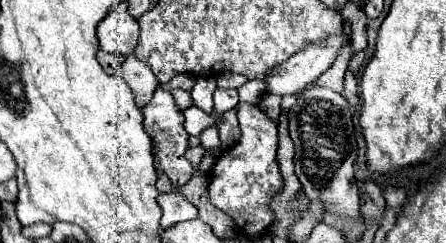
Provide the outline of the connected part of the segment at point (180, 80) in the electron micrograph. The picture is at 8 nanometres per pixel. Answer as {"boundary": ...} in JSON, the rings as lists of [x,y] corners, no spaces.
{"boundary":[[[178,74],[169,82],[162,84],[161,86],[169,91],[177,88],[191,90],[191,88],[193,88],[193,82],[191,82],[191,76],[187,76],[187,74]]]}

